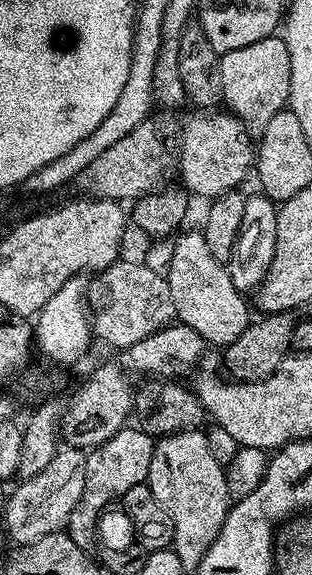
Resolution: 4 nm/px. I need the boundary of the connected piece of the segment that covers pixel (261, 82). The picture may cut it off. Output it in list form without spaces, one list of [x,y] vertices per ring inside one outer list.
[[[282,35],[266,36],[261,42],[229,50],[219,57],[223,104],[238,116],[252,134],[262,133],[273,114],[284,111],[291,99],[291,67],[286,39]]]

